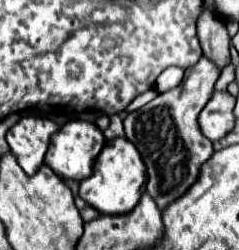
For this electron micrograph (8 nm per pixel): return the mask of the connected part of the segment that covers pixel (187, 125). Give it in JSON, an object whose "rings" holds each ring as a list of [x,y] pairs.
{"rings":[[[202,56],[192,68],[184,72],[180,92],[158,94],[156,106],[148,102],[138,112],[134,110],[124,118],[126,138],[138,148],[148,170],[146,190],[160,210],[178,200],[198,180],[200,166],[214,154],[212,142],[198,128],[198,114],[210,100],[218,76],[220,70]]]}

